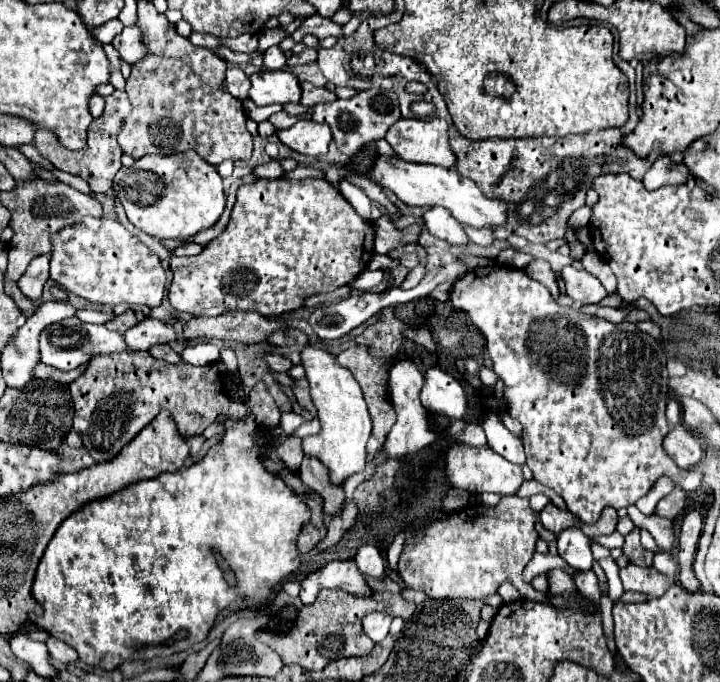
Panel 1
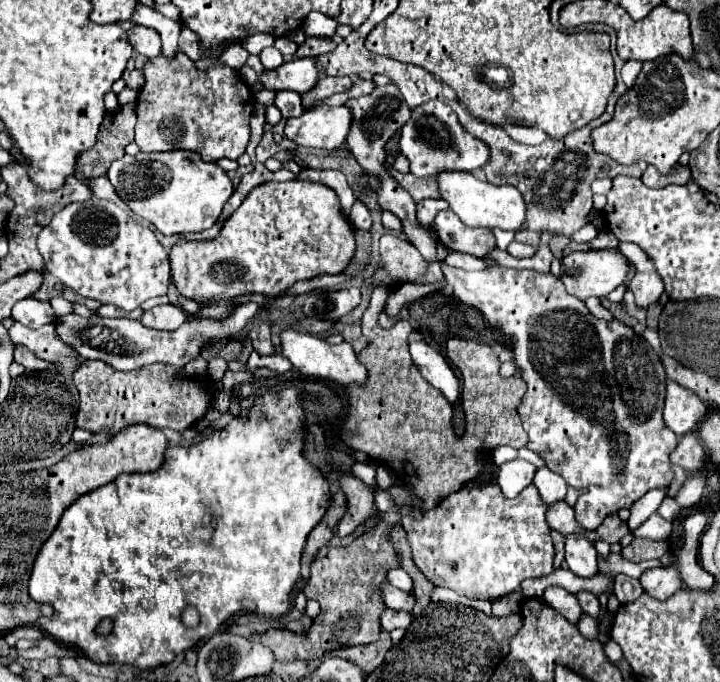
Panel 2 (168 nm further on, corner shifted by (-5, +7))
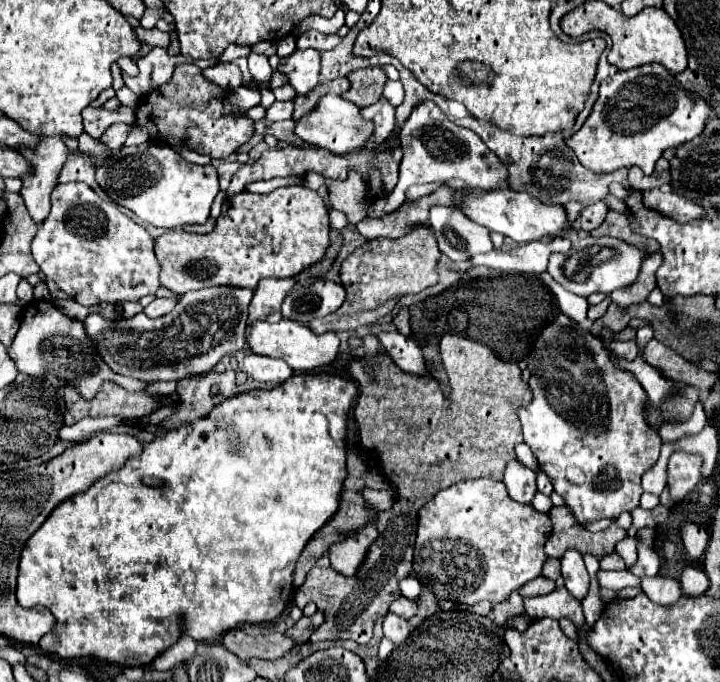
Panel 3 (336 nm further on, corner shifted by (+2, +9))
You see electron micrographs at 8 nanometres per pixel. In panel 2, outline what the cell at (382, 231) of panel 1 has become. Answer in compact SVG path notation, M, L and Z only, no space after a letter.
M443 198L424 199L417 203L417 219L419 223L430 225L440 210L447 209L448 203Z

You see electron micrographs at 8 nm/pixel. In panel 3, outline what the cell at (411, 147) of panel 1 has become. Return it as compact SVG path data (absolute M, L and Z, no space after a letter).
M422 101L412 109L406 127L402 127L400 131L400 141L404 151L400 163L400 181L386 199L373 200L368 211L370 218L381 218L398 209L406 199L408 185L460 181L466 187L494 189L500 181L506 179L506 167L496 157L496 153L492 153L472 129L460 127L450 121L434 101Z

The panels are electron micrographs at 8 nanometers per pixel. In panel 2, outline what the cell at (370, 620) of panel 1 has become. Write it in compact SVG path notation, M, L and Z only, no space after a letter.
M385 609L381 615L381 627L385 631L393 631L393 629L407 629L411 623L411 615L405 611L391 611Z

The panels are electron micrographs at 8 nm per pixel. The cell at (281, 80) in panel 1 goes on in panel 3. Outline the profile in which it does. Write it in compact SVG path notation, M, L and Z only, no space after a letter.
M314 49L308 51L294 51L290 57L280 59L278 69L282 75L288 77L290 85L300 93L308 93L318 85L320 75L320 53Z

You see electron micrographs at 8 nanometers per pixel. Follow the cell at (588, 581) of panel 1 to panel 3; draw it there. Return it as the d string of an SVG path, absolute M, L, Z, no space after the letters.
M556 587L548 595L524 599L524 609L526 609L526 615L530 619L540 619L540 617L560 619L560 617L568 617L576 627L586 623L582 603L576 597L572 597L568 593L568 589L564 589L564 587Z

